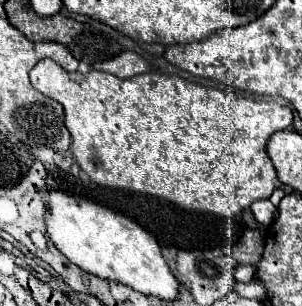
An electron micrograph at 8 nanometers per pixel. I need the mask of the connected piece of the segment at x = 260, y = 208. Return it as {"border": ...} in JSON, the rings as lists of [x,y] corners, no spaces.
{"border":[[[256,200],[250,208],[252,208],[252,214],[258,220],[258,224],[266,224],[266,226],[272,224],[272,220],[276,216],[276,208],[270,200]]]}

